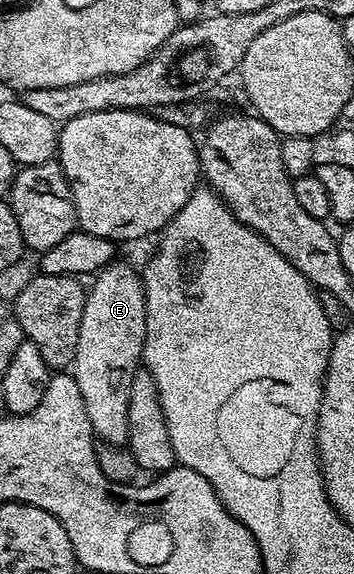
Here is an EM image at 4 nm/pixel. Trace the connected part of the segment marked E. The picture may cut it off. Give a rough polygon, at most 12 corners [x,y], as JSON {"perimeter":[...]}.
{"perimeter":[[113,262],[84,297],[70,369],[93,437],[127,445],[146,298]]}

